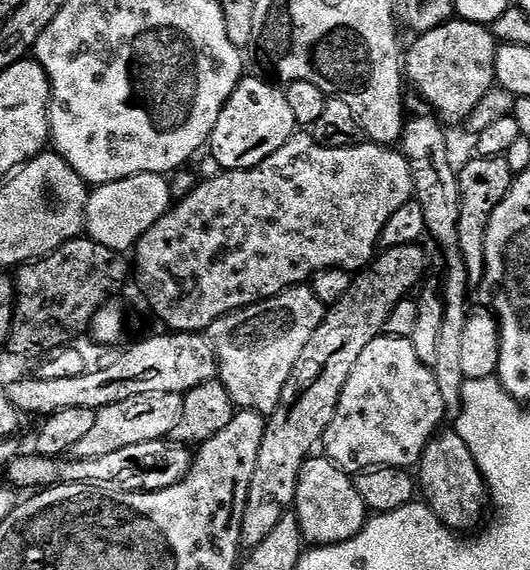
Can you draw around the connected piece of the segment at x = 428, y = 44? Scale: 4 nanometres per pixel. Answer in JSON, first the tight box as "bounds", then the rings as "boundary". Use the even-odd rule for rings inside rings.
{"bounds":[402,17,498,124],"boundary":[[[453,17],[441,27],[435,27],[429,31],[417,34],[412,48],[407,48],[402,59],[402,67],[406,72],[407,82],[429,103],[431,110],[445,124],[463,124],[476,109],[486,93],[492,87],[497,86],[496,82],[496,48],[498,42],[491,30],[485,24],[471,23],[459,17]]]}

